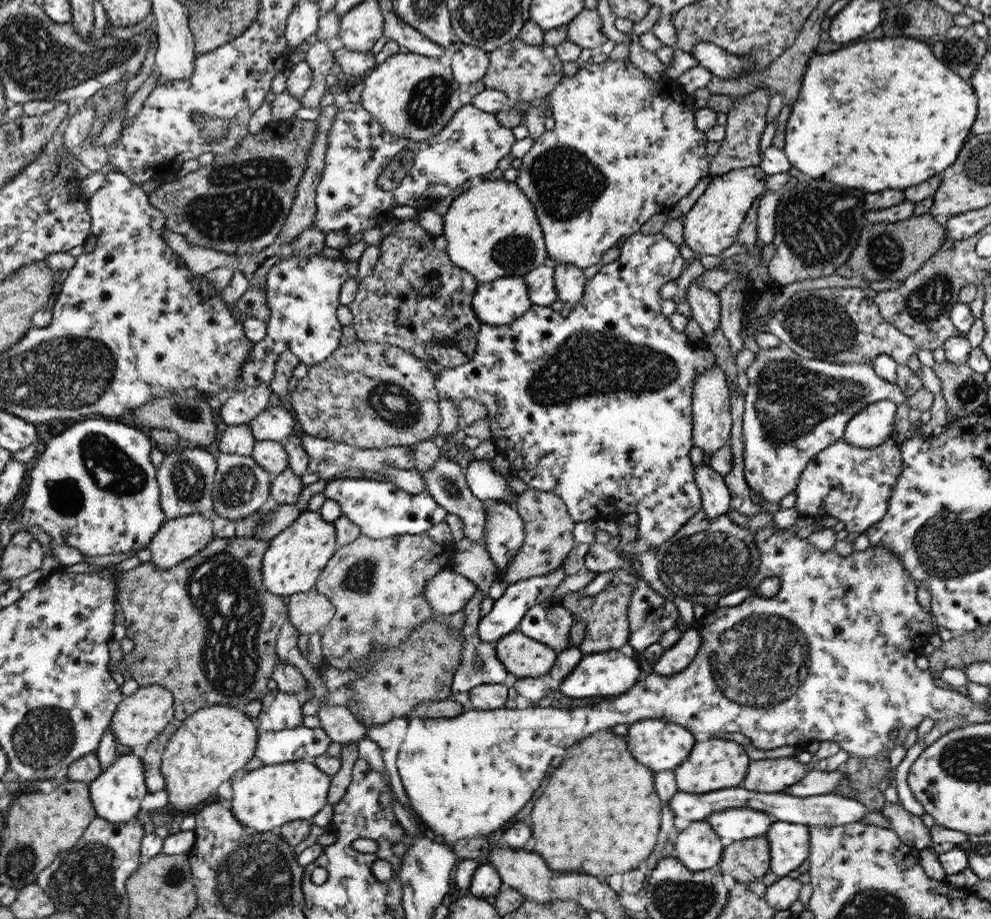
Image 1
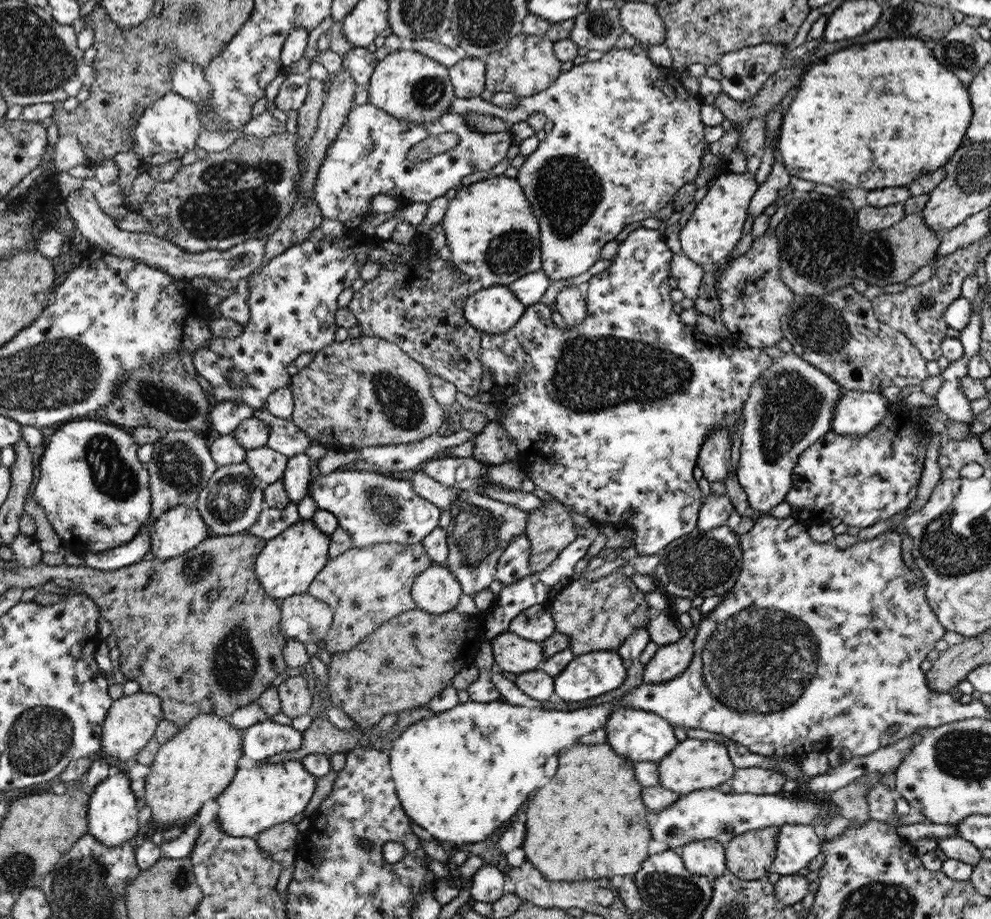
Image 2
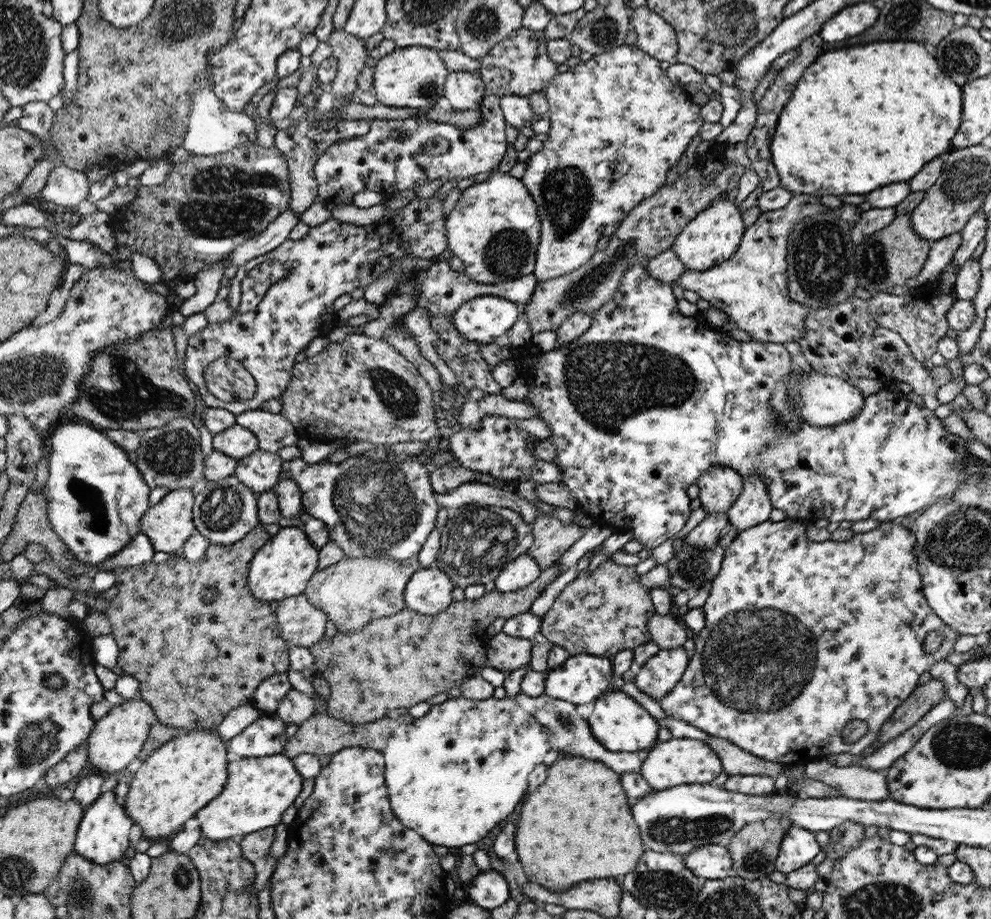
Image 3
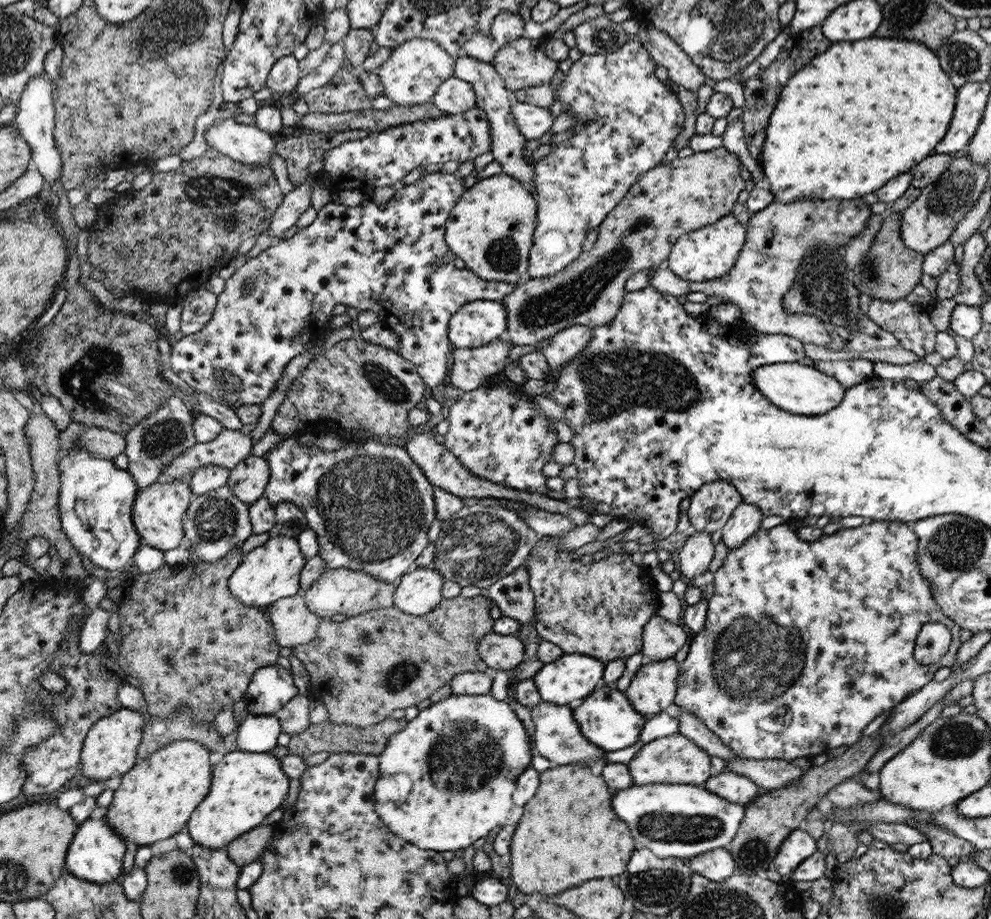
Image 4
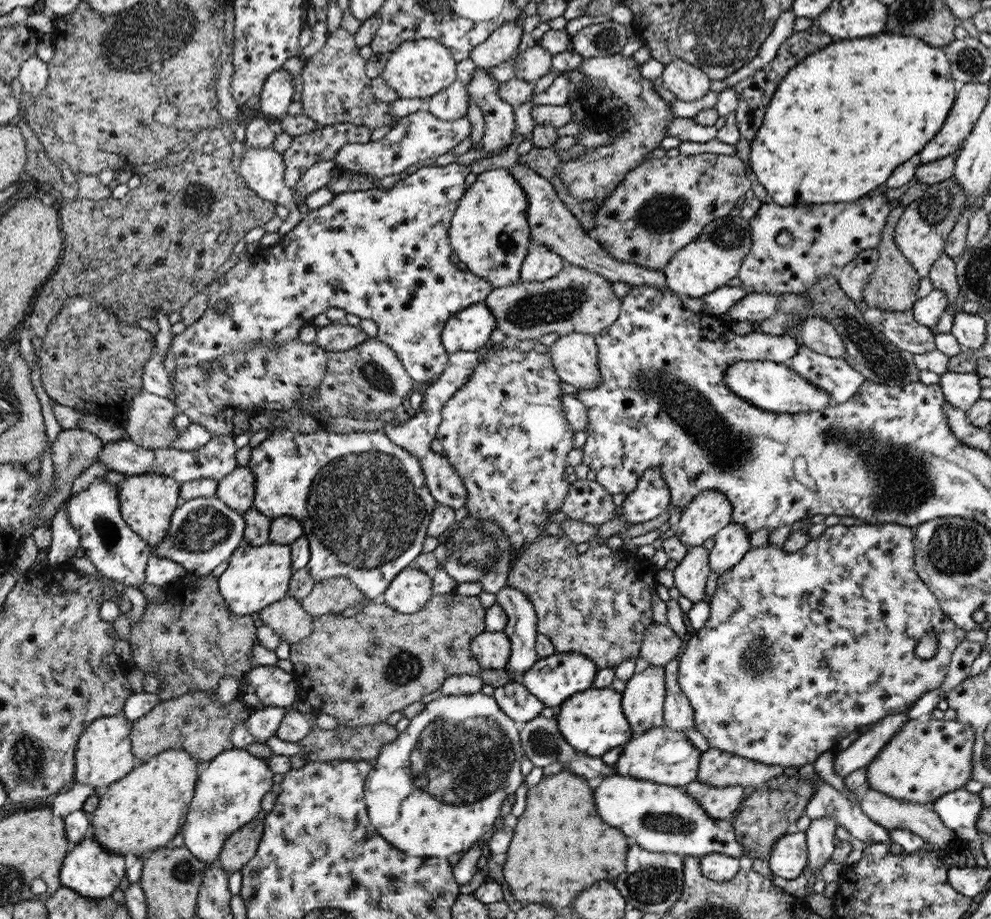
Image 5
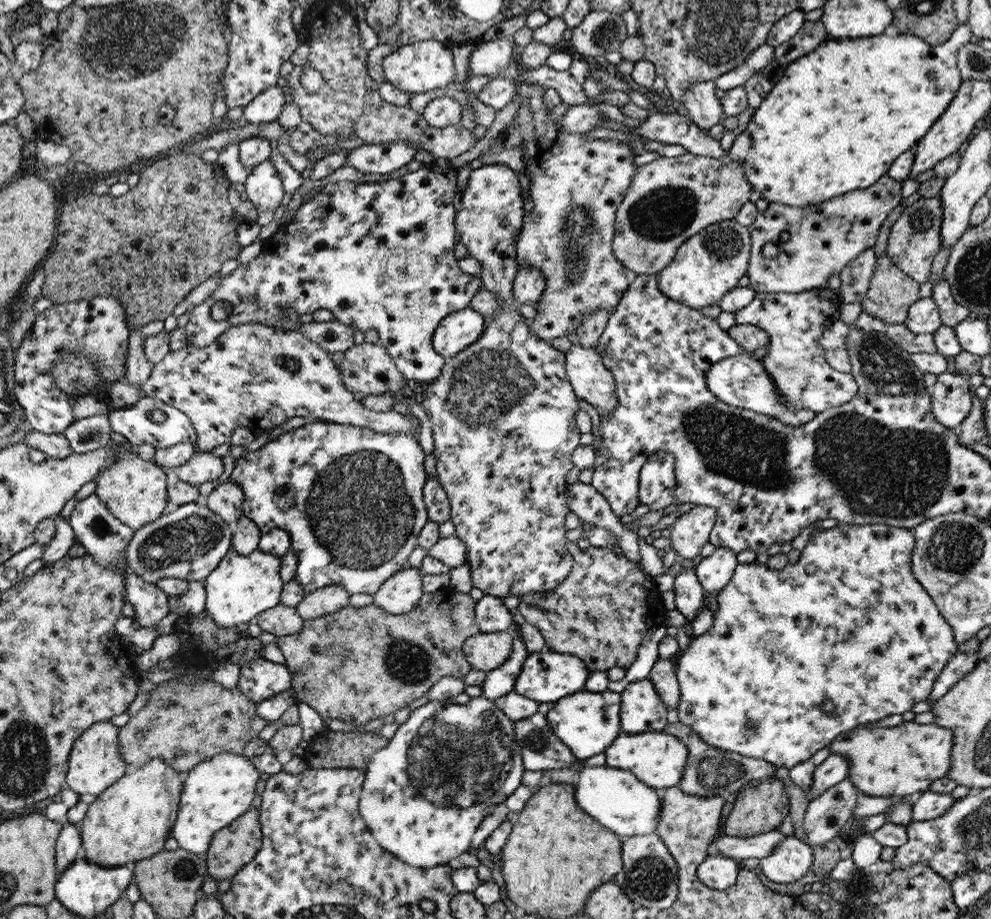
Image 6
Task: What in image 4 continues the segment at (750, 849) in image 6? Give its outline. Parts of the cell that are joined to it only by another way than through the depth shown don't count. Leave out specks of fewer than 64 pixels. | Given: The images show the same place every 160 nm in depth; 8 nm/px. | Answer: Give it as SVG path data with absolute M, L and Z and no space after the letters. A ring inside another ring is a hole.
M634 783L632 786L626 787L624 790L614 792L613 807L615 810L618 810L618 814L622 814L622 820L630 826L630 832L632 832L632 838L634 838L636 849L650 849L658 858L674 857L688 861L699 854L704 854L715 848L728 849L738 832L740 823L745 816L747 806L738 805L737 803L728 803L726 799L720 799L720 797L716 796L716 794L713 794L709 790L706 790L703 786L674 784L646 784L638 786Z

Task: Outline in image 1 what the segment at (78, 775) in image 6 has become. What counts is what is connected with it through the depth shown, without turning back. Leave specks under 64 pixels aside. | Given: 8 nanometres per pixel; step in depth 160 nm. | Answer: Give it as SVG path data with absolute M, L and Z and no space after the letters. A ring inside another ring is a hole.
M150 685L140 687L134 694L127 696L113 714L109 728L119 744L127 747L150 746L161 735L162 731L175 718L174 698L164 686Z

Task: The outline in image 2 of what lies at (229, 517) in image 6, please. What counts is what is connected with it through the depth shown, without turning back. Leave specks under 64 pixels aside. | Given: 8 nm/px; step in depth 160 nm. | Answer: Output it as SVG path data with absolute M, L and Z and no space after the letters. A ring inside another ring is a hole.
M262 446L247 450L245 462L249 463L253 473L267 486L283 478L288 459L285 454L269 446Z

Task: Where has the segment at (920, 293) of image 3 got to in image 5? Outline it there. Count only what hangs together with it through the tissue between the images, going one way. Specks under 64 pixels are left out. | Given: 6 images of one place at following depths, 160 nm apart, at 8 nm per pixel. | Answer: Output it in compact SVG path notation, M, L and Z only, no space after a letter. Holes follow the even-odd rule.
M876 306L868 307L864 313L864 319L876 331L882 332L886 339L894 345L898 345L902 350L907 350L912 354L924 354L935 349L935 336L930 331L930 327L922 326L914 320L913 309L904 311L889 312Z

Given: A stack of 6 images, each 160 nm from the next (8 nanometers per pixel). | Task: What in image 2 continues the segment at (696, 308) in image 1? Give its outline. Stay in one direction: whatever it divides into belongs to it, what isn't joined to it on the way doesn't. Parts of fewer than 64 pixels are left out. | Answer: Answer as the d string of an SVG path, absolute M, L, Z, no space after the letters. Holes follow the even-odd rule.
M674 254L670 262L670 276L678 281L678 289L685 293L688 299L696 301L702 284L704 270L702 266L687 258L684 254Z

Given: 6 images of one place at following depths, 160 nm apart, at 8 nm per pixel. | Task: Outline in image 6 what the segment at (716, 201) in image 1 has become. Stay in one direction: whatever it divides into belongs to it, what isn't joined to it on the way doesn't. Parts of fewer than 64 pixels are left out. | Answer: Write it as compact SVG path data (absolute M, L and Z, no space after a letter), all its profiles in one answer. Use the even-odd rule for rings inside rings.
M735 219L723 220L710 224L685 240L676 251L670 265L658 273L658 287L668 299L683 303L694 309L718 304L726 293L739 286L740 279L746 275L750 260L751 236L749 227L738 224Z

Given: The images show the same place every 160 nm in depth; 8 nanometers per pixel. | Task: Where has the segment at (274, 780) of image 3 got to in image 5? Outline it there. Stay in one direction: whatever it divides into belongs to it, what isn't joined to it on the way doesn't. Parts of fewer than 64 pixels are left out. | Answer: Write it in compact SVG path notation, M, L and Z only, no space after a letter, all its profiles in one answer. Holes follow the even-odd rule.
M246 749L226 750L202 770L195 797L181 829L183 846L203 863L219 864L223 846L238 829L257 818L264 794L272 790L274 772L267 760L252 756Z

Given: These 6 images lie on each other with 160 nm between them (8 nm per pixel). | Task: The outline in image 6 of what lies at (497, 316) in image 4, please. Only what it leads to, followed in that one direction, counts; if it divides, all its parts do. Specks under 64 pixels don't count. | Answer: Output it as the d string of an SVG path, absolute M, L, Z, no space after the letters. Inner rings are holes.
M468 306L446 317L433 338L437 353L454 357L478 341L486 330L485 316Z

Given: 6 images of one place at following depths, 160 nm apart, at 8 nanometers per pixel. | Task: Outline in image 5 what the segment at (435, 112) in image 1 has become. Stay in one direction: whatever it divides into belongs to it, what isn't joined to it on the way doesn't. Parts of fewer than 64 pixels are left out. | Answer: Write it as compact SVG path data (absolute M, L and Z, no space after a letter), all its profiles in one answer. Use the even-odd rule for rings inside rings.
M432 38L403 42L389 54L381 77L395 90L398 98L433 97L457 81L456 62L448 49Z

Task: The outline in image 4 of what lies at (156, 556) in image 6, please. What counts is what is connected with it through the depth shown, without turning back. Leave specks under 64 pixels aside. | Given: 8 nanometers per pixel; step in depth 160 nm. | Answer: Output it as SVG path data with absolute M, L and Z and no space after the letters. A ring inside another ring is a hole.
M227 484L208 494L200 494L188 508L183 518L185 538L193 548L194 558L206 562L216 562L243 545L253 534L253 525L249 514L249 504L242 502L232 487Z

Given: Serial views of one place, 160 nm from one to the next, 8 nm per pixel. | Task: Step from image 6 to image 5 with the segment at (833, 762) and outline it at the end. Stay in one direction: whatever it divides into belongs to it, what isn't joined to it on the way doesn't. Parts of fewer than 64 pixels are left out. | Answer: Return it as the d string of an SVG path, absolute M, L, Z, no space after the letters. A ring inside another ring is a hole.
M901 712L889 714L876 722L870 731L861 734L848 749L835 751L834 773L846 778L852 772L866 767L880 754L896 731L908 721L910 720L908 720L907 712Z

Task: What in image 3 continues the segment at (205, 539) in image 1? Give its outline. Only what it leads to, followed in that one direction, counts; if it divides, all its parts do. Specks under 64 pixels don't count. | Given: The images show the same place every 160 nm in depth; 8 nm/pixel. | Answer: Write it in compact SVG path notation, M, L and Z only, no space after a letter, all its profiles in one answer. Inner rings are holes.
M190 489L170 491L141 518L141 531L152 542L155 552L180 552L186 540L194 536L195 497Z

